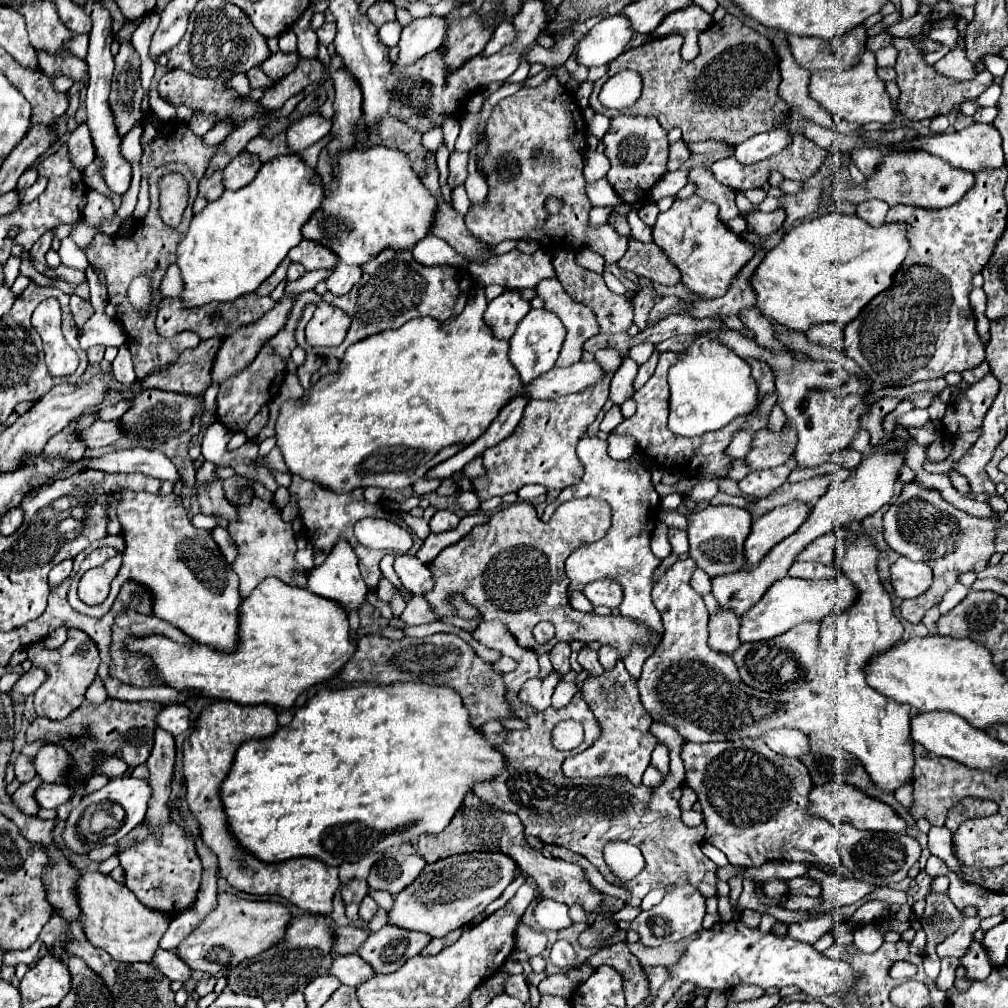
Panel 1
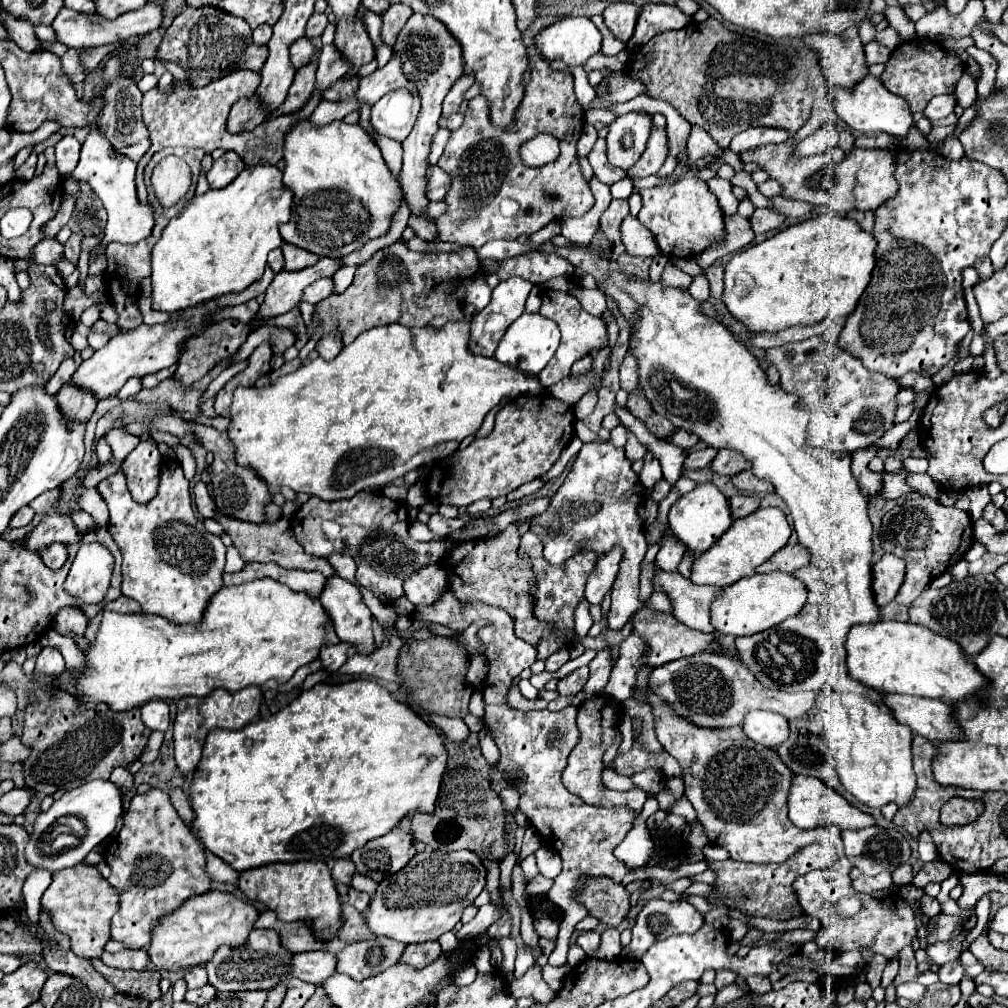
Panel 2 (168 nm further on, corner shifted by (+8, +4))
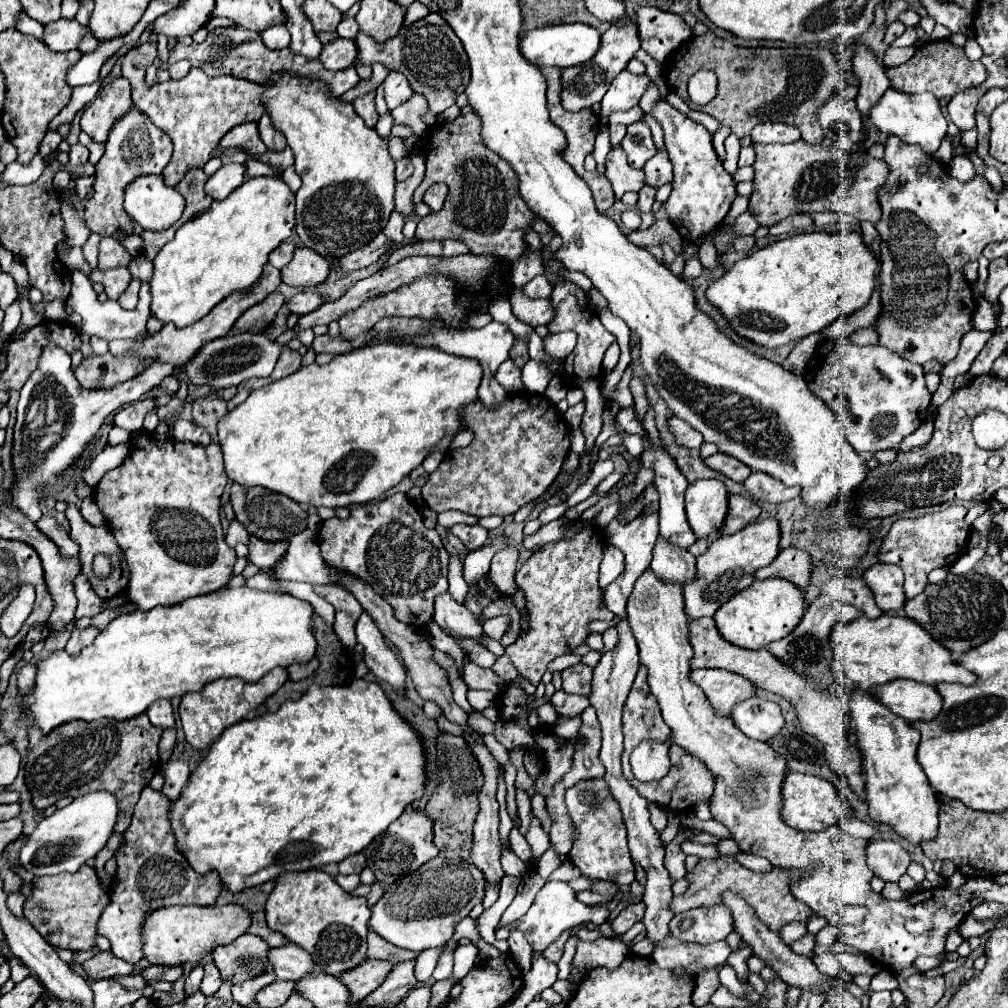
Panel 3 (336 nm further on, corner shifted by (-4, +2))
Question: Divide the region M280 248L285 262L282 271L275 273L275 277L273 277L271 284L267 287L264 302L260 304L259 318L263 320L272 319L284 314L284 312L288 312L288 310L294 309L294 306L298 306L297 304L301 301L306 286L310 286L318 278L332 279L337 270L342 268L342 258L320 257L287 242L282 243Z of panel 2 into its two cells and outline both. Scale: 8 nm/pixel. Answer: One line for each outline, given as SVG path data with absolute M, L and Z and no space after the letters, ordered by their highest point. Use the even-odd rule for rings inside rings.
M284 242L280 248L285 260L282 271L296 272L296 270L304 270L304 268L313 266L320 260L320 256L305 251L303 248L298 248L294 244Z
M320 257L320 260L313 266L296 270L296 272L280 271L269 287L267 287L263 304L260 304L259 318L263 320L280 316L301 301L306 286L318 278L333 278L339 268L342 268L342 258Z

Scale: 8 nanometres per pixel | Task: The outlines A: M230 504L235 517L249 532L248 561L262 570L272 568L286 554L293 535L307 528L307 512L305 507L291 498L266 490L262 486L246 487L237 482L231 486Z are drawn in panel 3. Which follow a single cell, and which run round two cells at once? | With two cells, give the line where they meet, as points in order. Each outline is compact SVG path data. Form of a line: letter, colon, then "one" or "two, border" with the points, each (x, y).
A: two, border (250, 535), (252, 533), (263, 539), (290, 541)

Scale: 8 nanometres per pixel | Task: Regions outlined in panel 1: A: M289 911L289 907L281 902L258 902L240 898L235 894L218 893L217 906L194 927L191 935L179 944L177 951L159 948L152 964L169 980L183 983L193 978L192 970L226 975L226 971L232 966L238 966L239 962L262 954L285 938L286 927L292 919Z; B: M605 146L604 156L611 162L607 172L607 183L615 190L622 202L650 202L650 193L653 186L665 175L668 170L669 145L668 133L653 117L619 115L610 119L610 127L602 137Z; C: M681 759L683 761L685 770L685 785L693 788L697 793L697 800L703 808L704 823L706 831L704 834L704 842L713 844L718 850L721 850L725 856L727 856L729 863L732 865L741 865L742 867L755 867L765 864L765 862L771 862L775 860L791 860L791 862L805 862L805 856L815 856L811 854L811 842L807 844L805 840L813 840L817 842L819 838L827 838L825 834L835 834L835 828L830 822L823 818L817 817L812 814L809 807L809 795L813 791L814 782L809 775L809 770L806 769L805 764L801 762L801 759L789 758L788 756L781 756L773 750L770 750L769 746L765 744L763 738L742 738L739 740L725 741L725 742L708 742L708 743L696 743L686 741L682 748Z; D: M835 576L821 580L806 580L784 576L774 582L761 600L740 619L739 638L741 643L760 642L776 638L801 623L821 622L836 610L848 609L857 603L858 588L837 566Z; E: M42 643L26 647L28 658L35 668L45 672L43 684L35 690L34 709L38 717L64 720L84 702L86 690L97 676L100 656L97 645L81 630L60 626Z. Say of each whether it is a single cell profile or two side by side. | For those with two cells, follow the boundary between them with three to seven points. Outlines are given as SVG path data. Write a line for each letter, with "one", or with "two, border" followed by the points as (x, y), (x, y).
A: two, border (176, 951), (176, 954), (192, 969)
B: one
C: one
D: one
E: two, border (68, 628), (66, 630), (66, 639), (59, 647), (50, 649), (42, 643)

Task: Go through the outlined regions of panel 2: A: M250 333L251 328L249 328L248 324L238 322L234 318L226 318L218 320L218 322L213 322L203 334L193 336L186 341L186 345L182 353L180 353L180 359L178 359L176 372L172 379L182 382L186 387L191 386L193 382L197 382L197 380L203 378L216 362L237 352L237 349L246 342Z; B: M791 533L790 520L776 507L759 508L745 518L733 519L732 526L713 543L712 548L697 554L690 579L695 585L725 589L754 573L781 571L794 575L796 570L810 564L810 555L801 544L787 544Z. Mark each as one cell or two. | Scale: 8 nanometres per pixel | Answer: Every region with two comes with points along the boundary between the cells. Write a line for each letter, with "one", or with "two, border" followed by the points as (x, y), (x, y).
A: one
B: two, border (786, 544), (767, 560), (763, 561), (755, 569), (756, 572)

